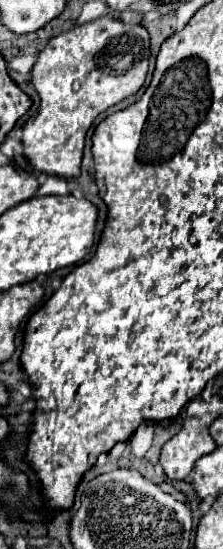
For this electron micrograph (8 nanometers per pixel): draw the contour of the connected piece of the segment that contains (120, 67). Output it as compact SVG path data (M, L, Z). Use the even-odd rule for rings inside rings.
M100 17L92 23L76 25L70 31L62 31L46 43L32 69L32 85L40 95L40 109L34 121L26 123L22 129L24 157L28 159L32 169L62 179L74 179L80 175L84 139L94 119L108 107L134 95L144 85L150 57L148 45L148 31L142 25L126 25L110 17Z

